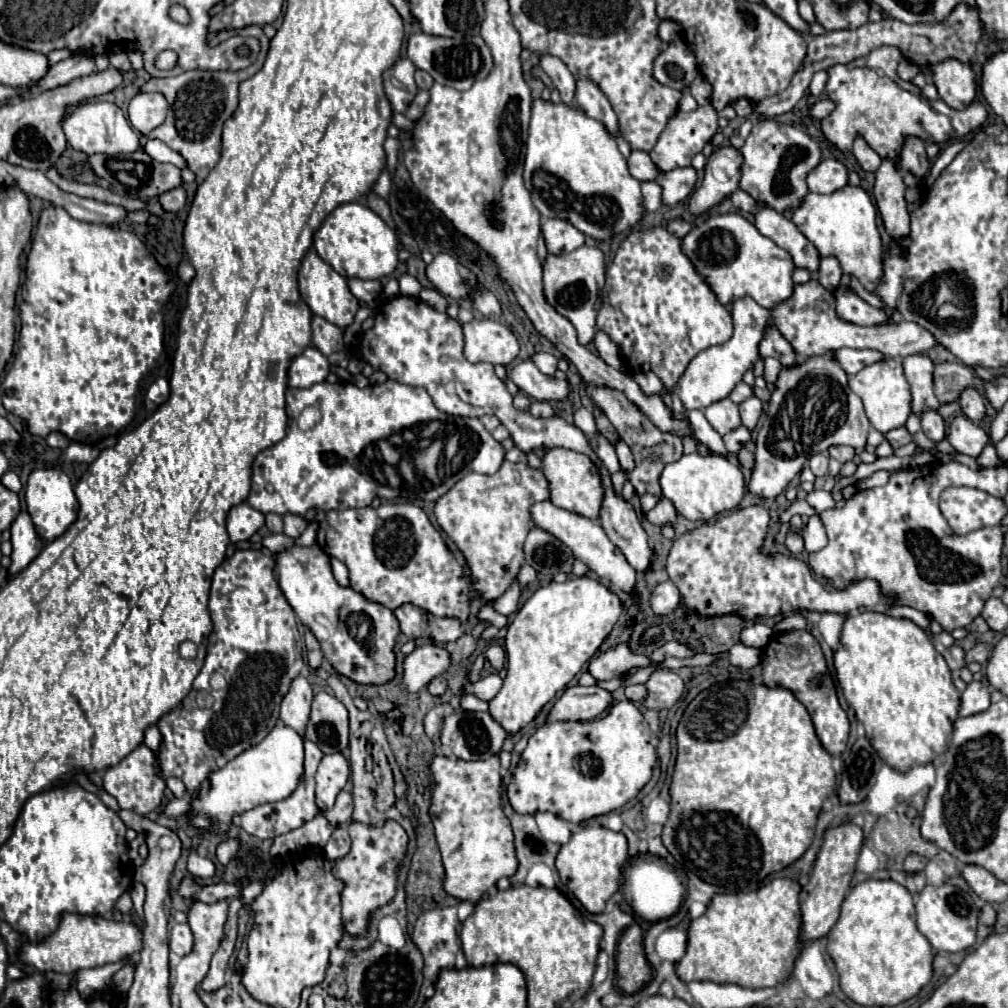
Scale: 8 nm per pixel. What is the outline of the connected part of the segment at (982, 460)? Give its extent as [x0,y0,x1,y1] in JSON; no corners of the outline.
[975,443,1003,467]

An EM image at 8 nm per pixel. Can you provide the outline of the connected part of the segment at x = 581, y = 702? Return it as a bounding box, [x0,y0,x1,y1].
[549,685,613,721]

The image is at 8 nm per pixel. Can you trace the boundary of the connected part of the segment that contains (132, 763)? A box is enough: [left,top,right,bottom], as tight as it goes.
[103,745,165,815]

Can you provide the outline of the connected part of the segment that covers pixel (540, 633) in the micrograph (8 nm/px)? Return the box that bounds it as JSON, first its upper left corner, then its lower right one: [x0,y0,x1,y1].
[489,561,619,735]

